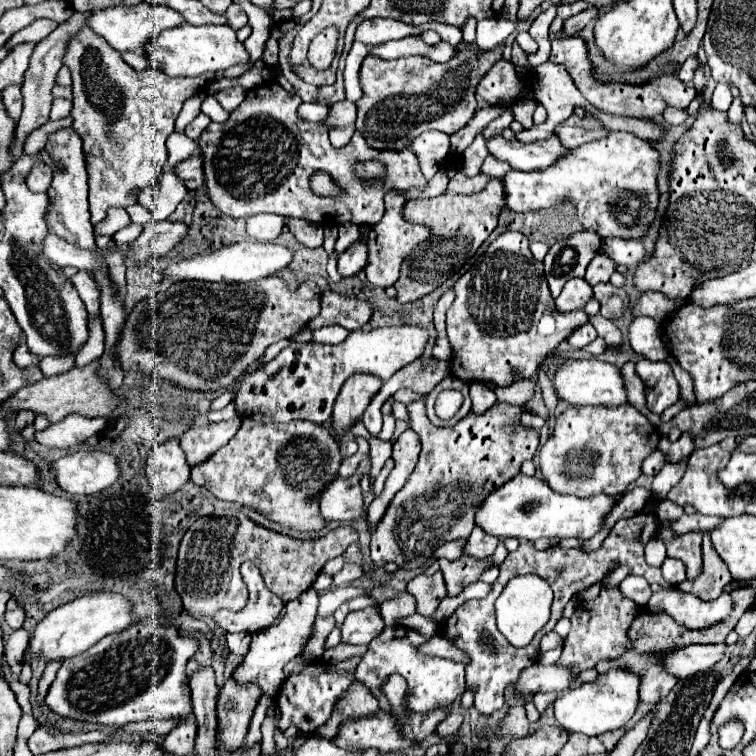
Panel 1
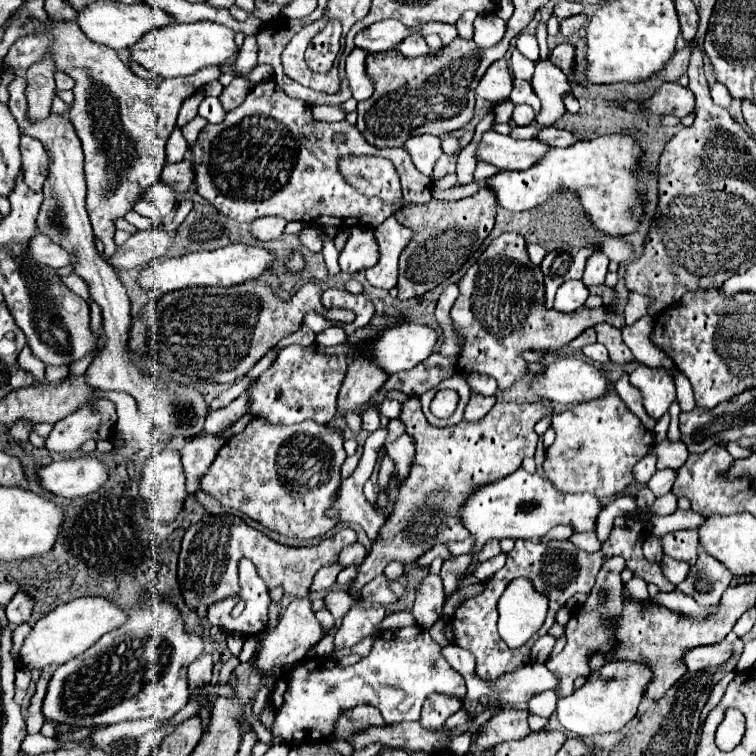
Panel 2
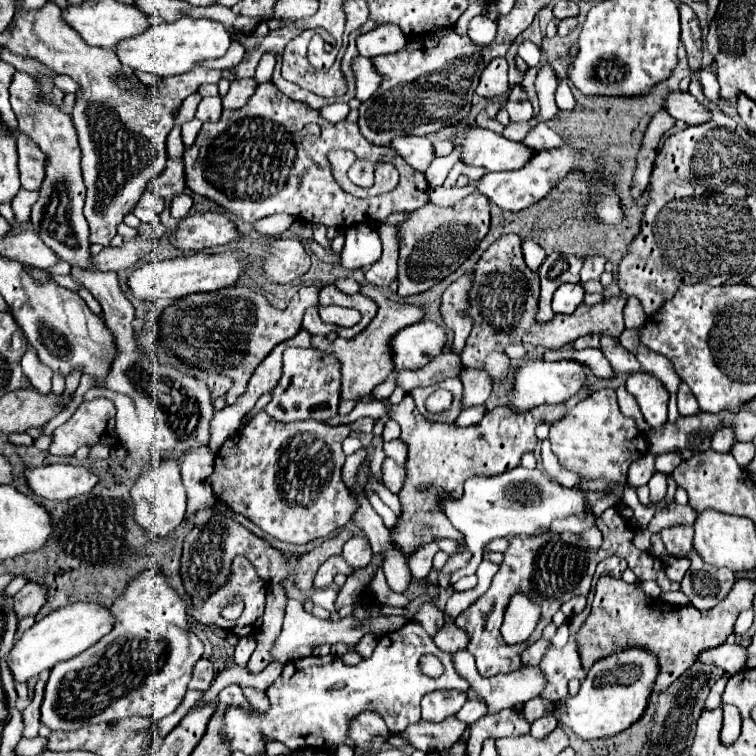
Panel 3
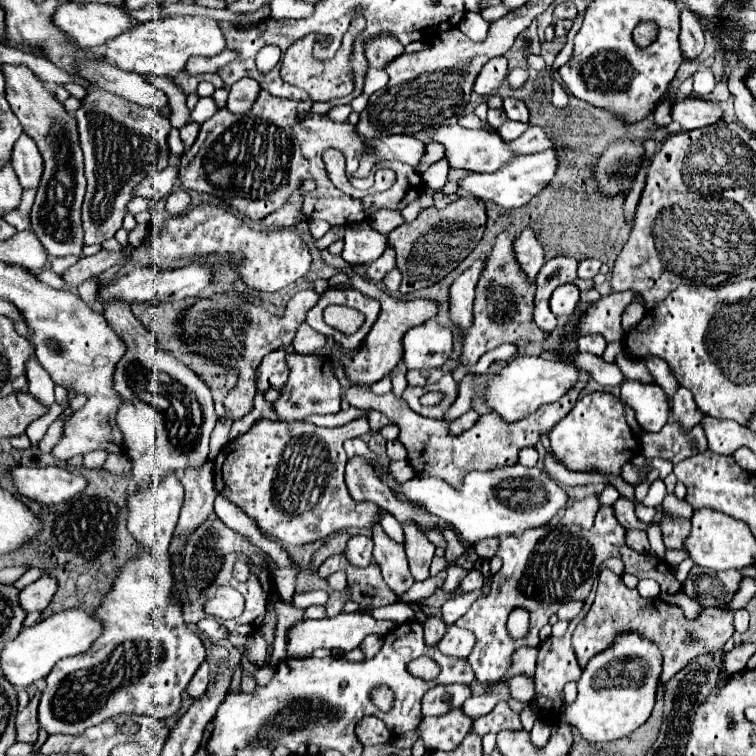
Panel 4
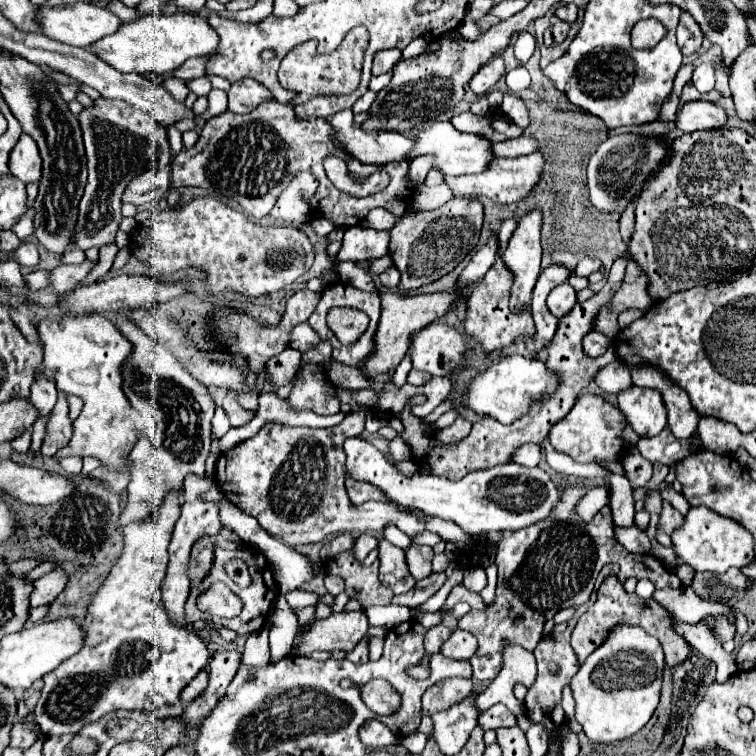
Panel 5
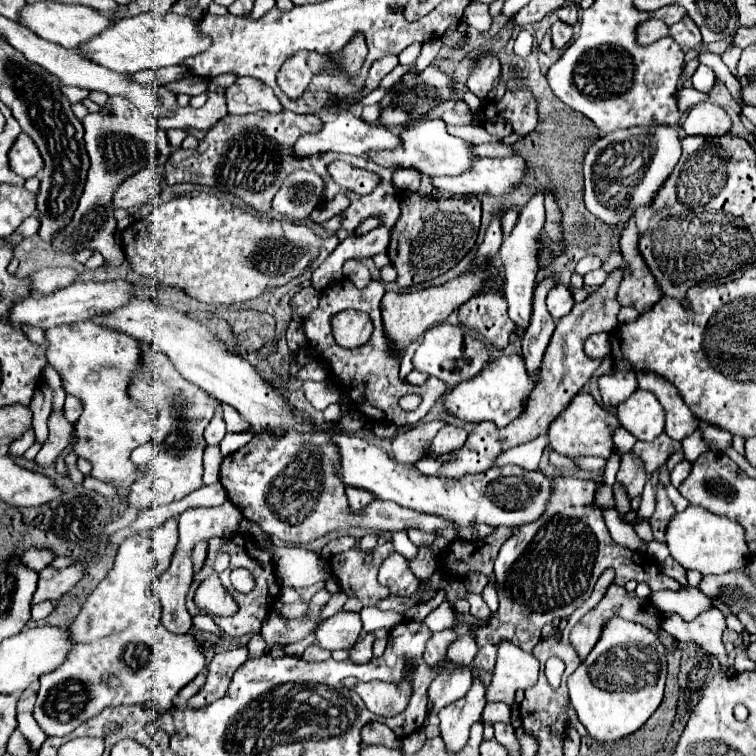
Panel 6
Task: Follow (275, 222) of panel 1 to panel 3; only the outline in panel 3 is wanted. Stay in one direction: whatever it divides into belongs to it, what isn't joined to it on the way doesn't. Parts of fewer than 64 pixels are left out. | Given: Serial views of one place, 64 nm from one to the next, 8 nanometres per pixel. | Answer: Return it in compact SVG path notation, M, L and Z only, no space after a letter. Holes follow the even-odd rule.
M274 214L274 216L260 218L258 222L254 222L254 228L256 228L256 232L262 234L262 236L278 236L278 234L286 232L290 224L292 224L292 218L290 218L290 216Z

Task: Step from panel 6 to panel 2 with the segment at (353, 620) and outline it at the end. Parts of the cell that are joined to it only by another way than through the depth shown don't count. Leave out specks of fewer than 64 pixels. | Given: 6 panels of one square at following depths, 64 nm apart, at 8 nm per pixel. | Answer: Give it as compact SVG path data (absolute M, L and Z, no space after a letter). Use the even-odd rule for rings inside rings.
M308 596L304 598L294 598L288 608L284 610L284 616L280 618L280 622L272 628L272 630L266 630L264 634L258 636L258 644L260 644L260 650L256 654L256 660L254 660L254 668L258 668L258 672L262 674L262 680L264 680L264 686L272 692L272 688L276 686L278 682L278 676L274 674L276 668L280 666L286 666L286 664L294 664L294 662L300 662L304 656L306 656L306 650L314 644L318 644L322 638L322 628L314 616L314 610L312 610L312 600ZM396 612L382 620L380 630L392 630L392 628L404 628L404 626L418 626L416 618L410 612Z

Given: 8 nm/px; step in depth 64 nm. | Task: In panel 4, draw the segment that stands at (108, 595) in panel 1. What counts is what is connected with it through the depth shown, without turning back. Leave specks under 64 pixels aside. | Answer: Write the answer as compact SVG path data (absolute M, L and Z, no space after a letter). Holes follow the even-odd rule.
M68 608L64 612L52 614L30 628L22 628L20 634L4 646L2 672L4 676L8 676L12 686L26 688L38 678L44 678L58 660L86 652L92 642L102 634L102 630L104 628L100 620L96 620L92 612L84 612L84 608Z

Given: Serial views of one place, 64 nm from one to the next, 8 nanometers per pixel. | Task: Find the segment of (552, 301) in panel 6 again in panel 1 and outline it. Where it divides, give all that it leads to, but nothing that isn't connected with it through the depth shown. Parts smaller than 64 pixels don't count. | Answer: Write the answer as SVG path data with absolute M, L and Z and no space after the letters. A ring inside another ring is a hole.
M572 278L564 284L560 296L556 298L556 308L560 312L580 310L586 306L586 302L594 296L592 286L584 278Z

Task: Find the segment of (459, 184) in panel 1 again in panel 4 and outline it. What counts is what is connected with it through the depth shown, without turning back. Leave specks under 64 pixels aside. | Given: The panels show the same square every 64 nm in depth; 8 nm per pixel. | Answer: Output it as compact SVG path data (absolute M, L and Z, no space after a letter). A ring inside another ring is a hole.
M436 190L436 192L434 192L434 206L442 210L442 208L446 208L448 204L452 204L452 202L458 200L458 198L460 198L460 196L458 196L456 192L454 192L454 194L444 194L442 190Z

